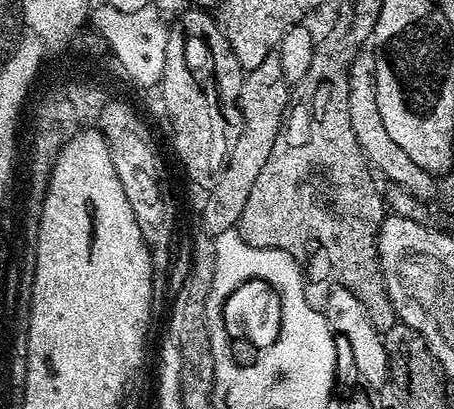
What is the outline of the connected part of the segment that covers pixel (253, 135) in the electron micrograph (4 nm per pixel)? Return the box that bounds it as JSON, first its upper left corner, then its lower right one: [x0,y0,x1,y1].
[201,52,291,235]

